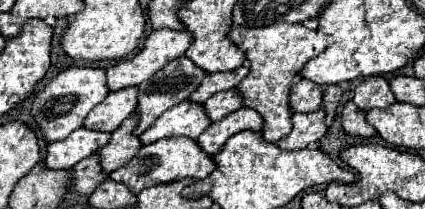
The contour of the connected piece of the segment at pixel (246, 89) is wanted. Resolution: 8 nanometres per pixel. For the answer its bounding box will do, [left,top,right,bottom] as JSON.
[229,23,329,143]

